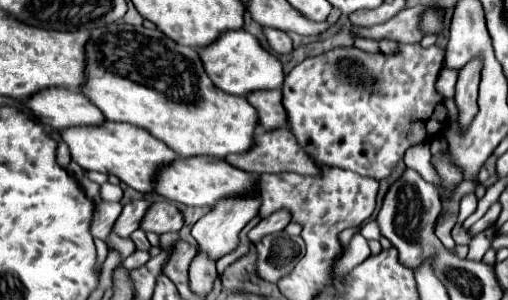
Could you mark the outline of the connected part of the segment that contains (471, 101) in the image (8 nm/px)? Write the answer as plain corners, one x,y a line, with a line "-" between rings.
473,58
471,62
467,62
461,70
459,70
459,80
457,80
457,92
455,92
455,100
457,106
461,110
461,126
471,122
471,116
475,116
475,108
477,108
477,88
479,88
479,80
481,80
481,68
483,64

